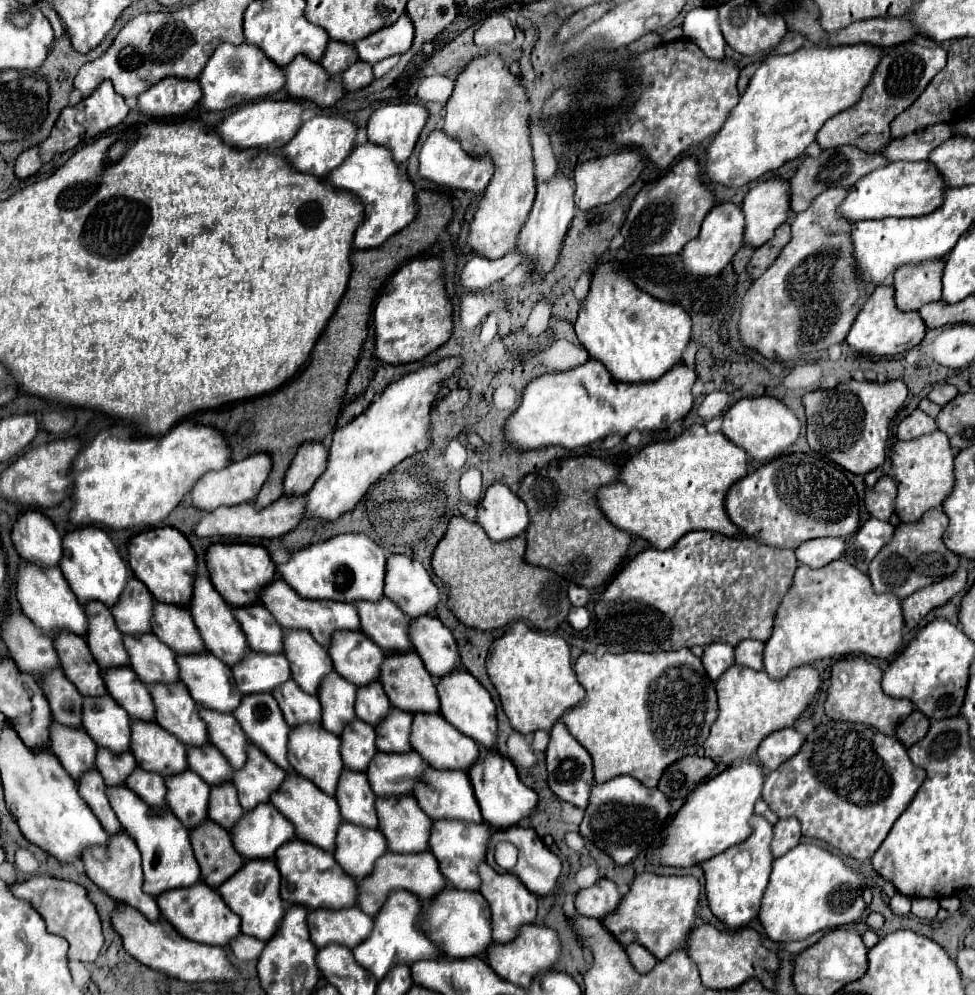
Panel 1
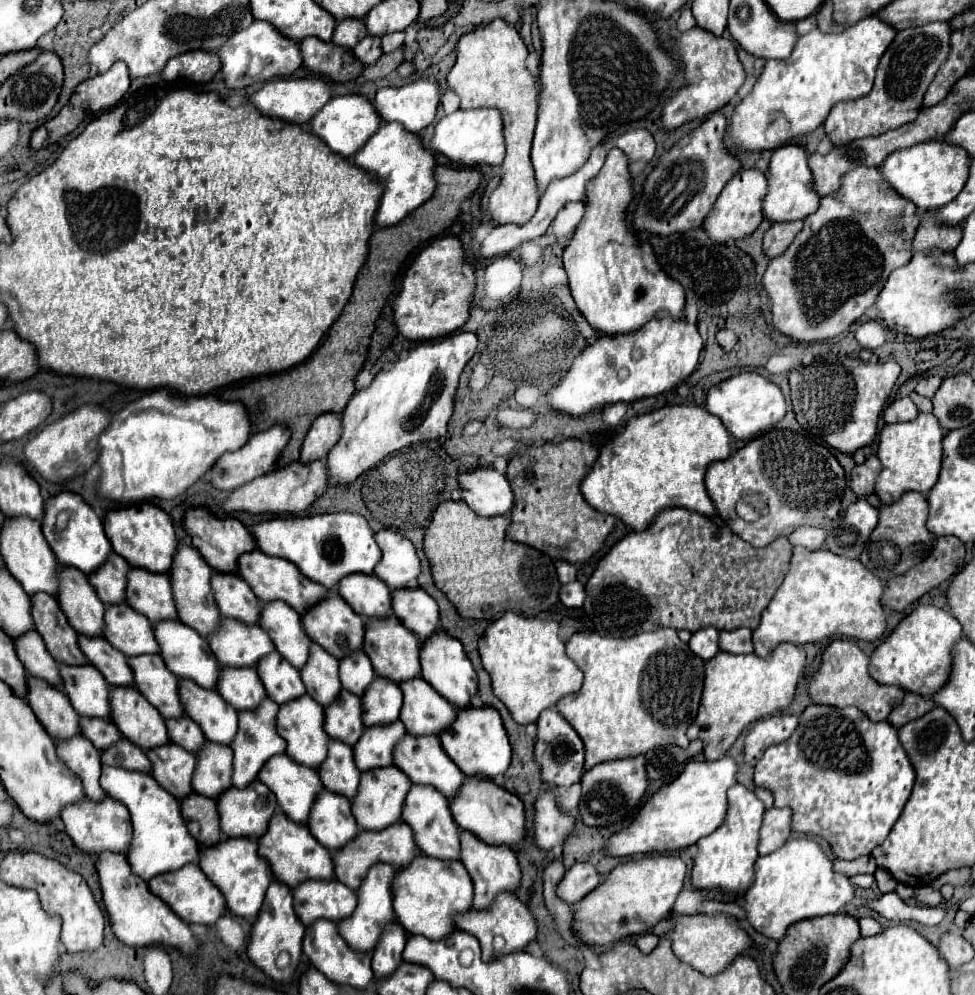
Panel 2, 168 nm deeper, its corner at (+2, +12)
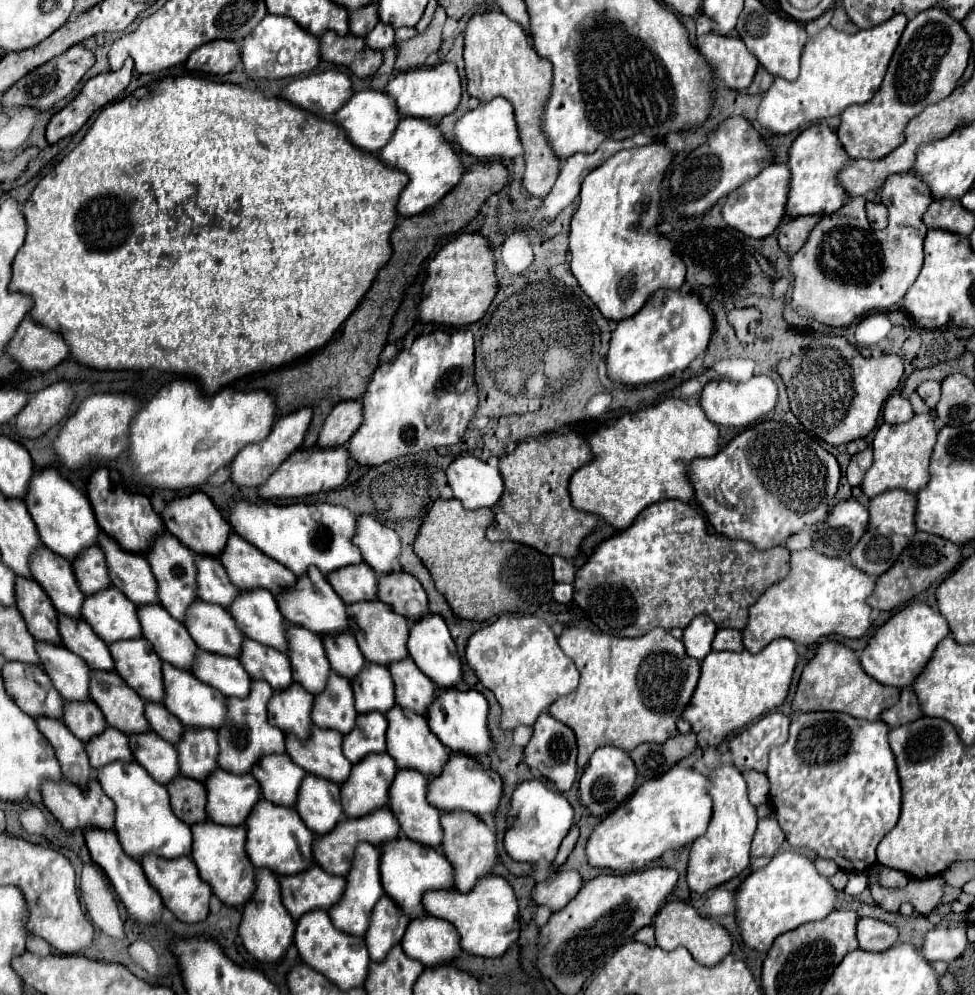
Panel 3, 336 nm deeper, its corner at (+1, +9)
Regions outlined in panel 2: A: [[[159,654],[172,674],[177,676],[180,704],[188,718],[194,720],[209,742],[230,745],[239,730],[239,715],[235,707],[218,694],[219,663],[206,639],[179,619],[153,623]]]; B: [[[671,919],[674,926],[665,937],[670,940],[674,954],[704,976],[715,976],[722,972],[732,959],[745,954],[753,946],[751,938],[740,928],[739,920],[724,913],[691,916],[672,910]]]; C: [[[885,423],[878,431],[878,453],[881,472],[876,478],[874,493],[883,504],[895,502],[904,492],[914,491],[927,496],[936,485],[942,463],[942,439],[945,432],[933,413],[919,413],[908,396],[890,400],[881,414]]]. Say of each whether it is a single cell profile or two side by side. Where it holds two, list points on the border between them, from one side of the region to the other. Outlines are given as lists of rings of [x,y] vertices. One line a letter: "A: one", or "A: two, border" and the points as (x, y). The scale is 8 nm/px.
A: two, border (177, 677), (187, 677), (198, 685), (215, 689)
B: one
C: two, border (919, 413), (908, 421), (885, 424)

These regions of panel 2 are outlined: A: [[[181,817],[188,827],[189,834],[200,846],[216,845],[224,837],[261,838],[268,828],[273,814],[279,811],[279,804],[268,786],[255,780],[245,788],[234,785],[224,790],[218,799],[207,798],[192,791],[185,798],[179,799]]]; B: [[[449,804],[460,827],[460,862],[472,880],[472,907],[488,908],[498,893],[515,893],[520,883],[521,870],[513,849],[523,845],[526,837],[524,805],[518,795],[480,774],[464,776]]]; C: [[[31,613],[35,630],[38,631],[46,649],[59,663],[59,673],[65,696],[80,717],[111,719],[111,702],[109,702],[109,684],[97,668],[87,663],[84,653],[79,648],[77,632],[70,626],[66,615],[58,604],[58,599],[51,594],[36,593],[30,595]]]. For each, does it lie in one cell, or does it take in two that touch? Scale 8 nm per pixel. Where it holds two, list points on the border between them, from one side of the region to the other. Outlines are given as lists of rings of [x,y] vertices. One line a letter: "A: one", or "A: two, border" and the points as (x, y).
A: two, border (216, 799), (219, 829), (224, 836)
B: two, border (460, 829), (466, 829), (484, 842), (508, 845), (512, 849)
C: two, border (59, 663), (73, 664), (86, 663)

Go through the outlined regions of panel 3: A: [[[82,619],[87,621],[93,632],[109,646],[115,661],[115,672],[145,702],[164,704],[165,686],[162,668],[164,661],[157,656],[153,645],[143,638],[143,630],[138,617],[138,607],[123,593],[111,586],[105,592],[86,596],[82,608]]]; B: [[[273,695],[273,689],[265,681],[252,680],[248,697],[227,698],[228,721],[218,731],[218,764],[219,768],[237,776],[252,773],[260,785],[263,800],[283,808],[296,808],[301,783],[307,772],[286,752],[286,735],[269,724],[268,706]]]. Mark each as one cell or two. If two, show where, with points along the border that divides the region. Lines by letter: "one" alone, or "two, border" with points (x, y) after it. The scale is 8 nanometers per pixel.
A: two, border (142, 638), (117, 640), (108, 645)
B: two, border (285, 752), (263, 756), (250, 769), (250, 772)

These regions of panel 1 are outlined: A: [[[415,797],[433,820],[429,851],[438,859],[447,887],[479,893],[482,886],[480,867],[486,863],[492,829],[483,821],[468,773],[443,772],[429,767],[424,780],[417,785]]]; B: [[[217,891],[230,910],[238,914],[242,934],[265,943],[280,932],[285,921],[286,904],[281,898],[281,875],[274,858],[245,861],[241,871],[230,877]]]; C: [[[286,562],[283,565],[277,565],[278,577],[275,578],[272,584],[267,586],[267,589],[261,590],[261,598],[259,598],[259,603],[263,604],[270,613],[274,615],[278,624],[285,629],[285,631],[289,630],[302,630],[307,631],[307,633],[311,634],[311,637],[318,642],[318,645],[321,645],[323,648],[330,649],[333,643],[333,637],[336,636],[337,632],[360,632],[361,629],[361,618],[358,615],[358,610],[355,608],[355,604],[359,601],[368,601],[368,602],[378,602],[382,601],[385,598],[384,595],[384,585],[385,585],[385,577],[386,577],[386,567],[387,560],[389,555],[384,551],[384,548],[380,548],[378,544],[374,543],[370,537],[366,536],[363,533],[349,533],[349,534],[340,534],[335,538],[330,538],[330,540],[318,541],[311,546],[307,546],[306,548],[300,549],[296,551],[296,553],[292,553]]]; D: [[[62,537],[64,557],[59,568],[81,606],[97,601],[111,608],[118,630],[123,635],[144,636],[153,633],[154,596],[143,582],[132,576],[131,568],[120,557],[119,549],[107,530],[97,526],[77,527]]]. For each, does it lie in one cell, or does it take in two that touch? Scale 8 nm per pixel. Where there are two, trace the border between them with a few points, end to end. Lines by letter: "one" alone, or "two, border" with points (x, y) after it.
A: two, border (433, 821), (460, 820), (463, 823), (471, 824), (478, 824), (483, 821)
B: one
C: two, border (278, 577), (281, 577), (304, 600), (332, 600), (354, 604)
D: two, border (132, 576), (125, 586), (120, 599), (112, 609)

